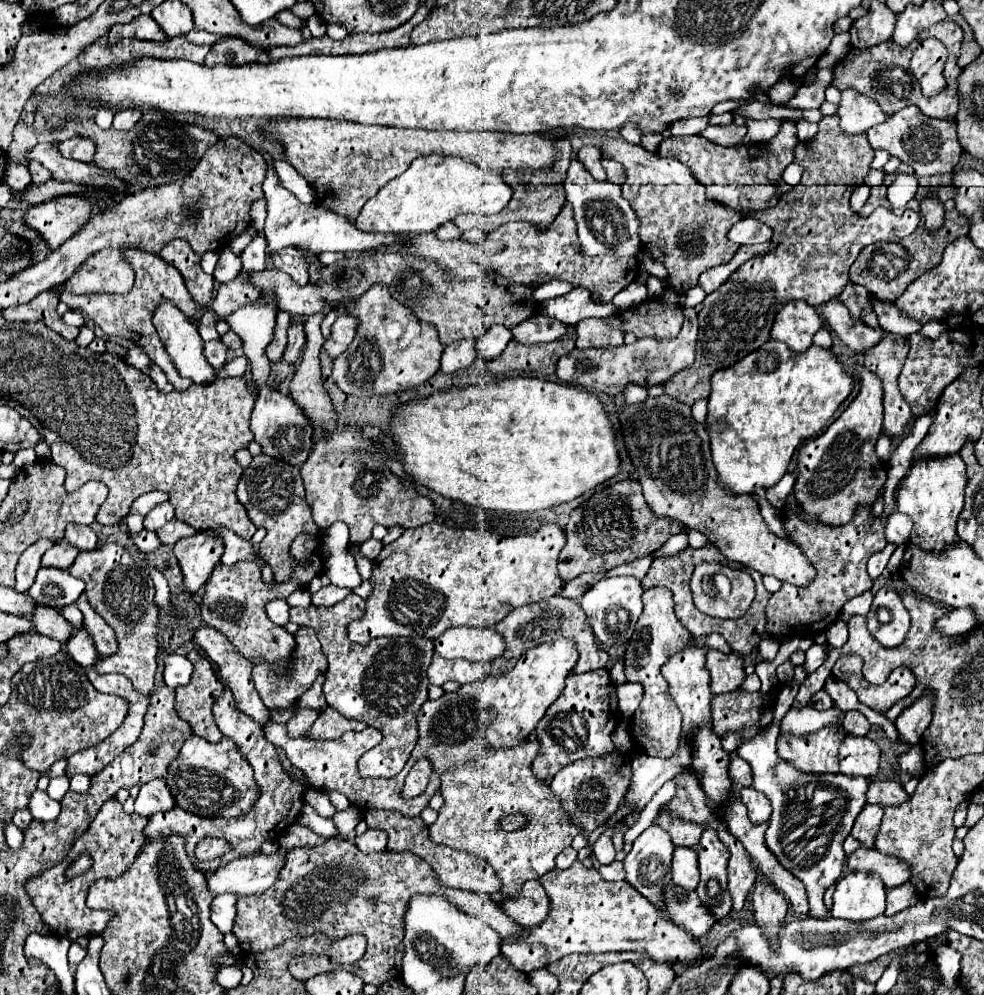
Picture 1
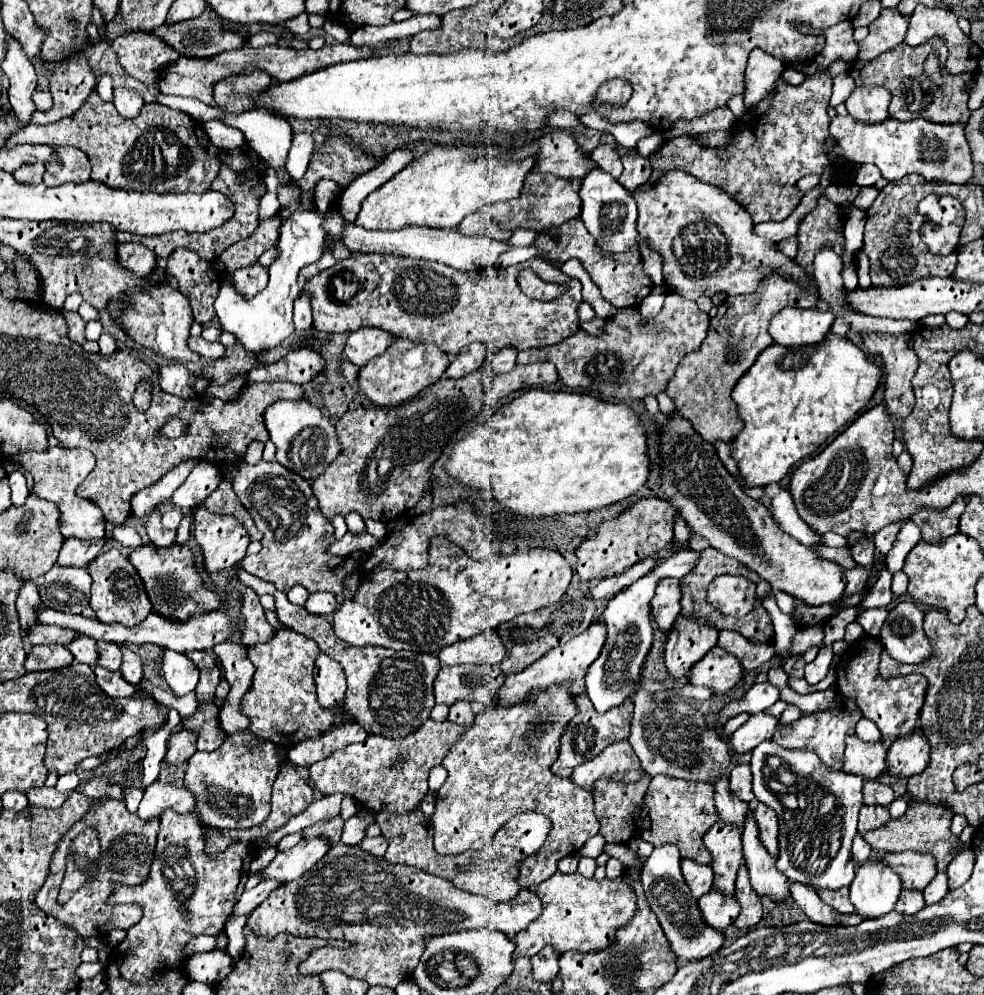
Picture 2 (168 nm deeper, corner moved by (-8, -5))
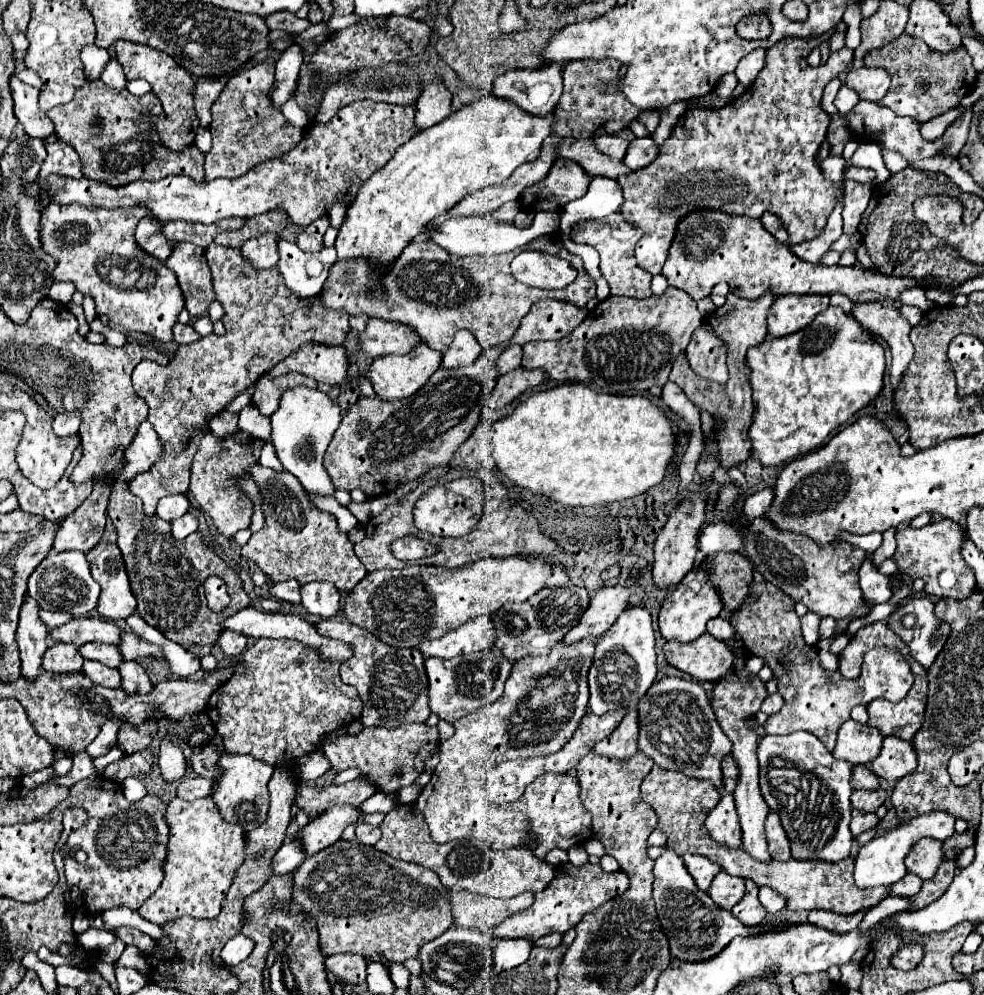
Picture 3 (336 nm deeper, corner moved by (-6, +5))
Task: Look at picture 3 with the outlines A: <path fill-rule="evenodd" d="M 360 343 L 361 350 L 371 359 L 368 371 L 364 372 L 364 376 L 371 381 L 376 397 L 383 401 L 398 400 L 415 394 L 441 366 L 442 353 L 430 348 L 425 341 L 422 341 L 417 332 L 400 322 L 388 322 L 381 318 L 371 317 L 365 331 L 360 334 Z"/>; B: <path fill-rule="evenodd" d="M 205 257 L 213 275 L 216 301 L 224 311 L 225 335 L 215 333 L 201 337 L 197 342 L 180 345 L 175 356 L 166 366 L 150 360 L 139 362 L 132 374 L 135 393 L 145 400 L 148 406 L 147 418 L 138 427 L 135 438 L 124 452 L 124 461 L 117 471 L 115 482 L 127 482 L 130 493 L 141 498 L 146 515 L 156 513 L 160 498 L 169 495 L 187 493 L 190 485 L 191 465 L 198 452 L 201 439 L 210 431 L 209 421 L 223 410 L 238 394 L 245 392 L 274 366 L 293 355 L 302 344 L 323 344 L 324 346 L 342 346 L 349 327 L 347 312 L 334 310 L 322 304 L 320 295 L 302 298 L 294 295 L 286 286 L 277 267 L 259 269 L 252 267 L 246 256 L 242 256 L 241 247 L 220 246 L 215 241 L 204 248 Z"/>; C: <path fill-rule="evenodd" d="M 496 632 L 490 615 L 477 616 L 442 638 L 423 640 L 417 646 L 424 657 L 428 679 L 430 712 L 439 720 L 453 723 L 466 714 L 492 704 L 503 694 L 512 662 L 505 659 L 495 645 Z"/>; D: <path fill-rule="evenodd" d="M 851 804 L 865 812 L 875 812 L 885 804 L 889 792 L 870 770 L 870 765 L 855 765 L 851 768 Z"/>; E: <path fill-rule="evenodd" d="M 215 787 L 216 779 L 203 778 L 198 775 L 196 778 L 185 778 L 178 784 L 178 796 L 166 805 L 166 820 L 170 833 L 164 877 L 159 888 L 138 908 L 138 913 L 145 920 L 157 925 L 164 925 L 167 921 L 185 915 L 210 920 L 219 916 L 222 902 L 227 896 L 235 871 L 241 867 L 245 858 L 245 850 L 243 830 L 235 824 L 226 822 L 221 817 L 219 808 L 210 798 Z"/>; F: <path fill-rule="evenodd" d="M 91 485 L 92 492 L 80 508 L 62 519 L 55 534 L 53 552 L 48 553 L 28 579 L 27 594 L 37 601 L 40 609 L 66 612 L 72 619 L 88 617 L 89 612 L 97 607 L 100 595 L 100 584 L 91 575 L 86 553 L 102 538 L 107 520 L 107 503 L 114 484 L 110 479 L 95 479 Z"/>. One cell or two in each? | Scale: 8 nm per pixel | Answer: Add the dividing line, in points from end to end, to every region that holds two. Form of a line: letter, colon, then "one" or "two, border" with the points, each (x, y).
A: two, border (422, 341), (403, 354), (385, 354), (371, 360)
B: two, border (146, 420), (152, 426), (163, 450), (160, 456), (145, 471), (139, 472), (126, 481)
C: two, border (493, 646), (448, 658), (437, 656), (424, 657)
D: two, border (882, 785), (874, 789), (853, 789)
E: two, border (177, 797), (185, 800), (209, 797)
F: two, border (53, 552), (75, 549), (85, 553)

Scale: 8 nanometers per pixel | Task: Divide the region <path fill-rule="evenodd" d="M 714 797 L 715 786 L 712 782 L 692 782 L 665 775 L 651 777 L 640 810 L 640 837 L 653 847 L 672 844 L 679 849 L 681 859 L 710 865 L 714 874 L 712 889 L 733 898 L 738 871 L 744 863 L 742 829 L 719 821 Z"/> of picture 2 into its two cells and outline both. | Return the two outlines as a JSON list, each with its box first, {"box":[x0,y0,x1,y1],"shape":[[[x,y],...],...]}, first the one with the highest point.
[{"box":[640,775,719,865],"shape":[[[665,775],[651,777],[649,787],[642,802],[640,837],[653,847],[665,843],[677,846],[681,859],[687,858],[699,864],[710,865],[711,853],[703,842],[710,825],[719,821],[714,804],[715,786],[712,782],[692,782]]]},{"box":[703,821,744,898],"shape":[[[717,821],[710,825],[703,842],[712,856],[710,863],[714,874],[712,889],[729,898],[735,897],[738,871],[744,863],[742,829]]]}]

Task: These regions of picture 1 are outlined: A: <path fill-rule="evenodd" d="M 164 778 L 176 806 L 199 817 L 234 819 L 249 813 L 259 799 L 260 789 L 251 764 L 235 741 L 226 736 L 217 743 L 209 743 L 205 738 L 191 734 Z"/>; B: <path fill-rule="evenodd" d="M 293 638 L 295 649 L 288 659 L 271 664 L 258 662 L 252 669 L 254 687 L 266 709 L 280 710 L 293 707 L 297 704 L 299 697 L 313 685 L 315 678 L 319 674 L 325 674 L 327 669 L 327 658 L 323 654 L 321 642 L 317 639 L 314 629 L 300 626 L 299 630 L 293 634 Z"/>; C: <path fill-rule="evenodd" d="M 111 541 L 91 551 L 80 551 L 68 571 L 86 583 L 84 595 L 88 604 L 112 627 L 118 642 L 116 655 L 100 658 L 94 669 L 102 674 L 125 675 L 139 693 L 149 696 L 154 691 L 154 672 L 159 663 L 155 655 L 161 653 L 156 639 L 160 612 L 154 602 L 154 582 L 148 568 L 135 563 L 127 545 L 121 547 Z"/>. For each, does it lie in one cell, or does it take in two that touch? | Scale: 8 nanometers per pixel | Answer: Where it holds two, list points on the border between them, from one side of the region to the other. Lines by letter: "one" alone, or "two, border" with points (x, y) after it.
A: one
B: one
C: one

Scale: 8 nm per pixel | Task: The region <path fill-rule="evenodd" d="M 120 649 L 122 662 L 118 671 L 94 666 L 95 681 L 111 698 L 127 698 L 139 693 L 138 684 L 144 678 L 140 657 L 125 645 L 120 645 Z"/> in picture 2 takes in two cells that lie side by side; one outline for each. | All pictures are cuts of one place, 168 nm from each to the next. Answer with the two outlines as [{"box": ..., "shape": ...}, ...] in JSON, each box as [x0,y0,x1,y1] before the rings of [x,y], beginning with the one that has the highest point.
[{"box":[118,645,144,685],"shape":[[[120,645],[120,649],[122,649],[122,662],[118,672],[131,685],[138,685],[144,678],[140,657],[135,652],[131,652],[125,645]]]},{"box":[94,666,140,698],"shape":[[[94,666],[94,673],[99,687],[111,698],[132,697],[140,691],[138,685],[131,685],[118,671],[104,670]]]}]

